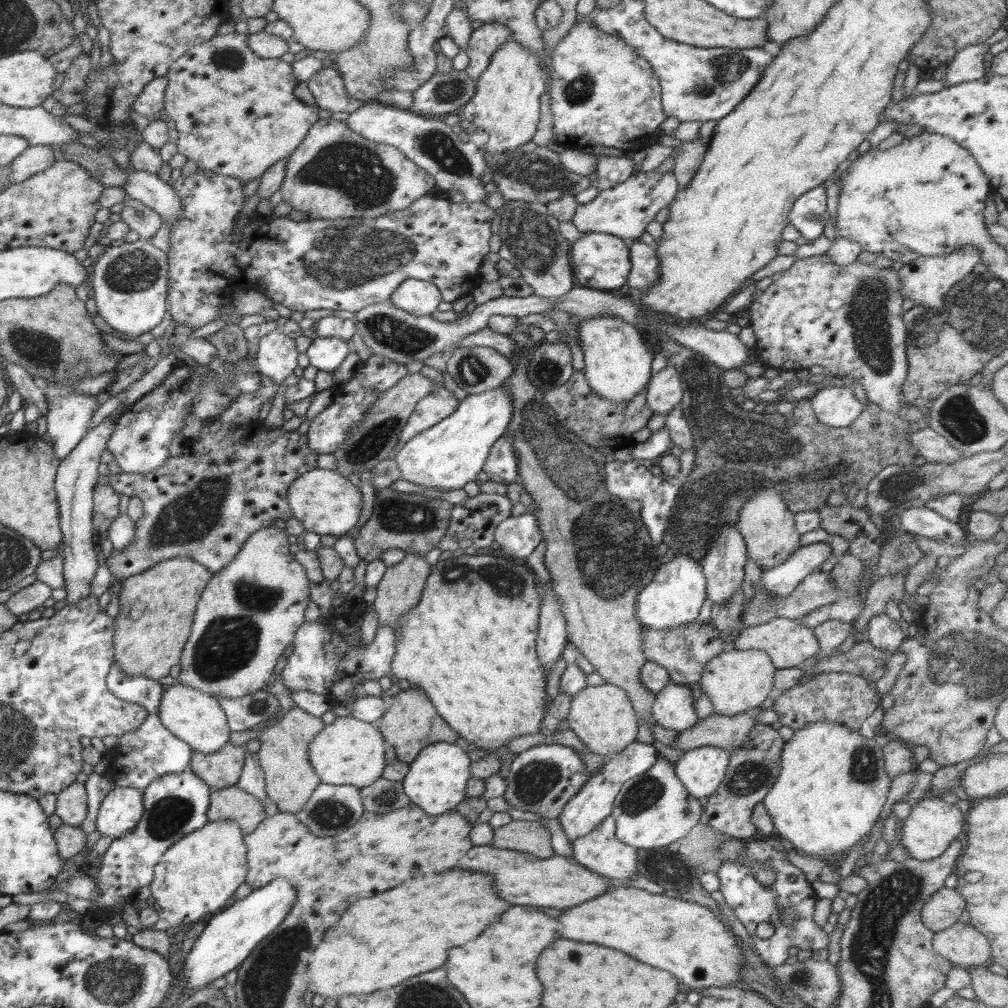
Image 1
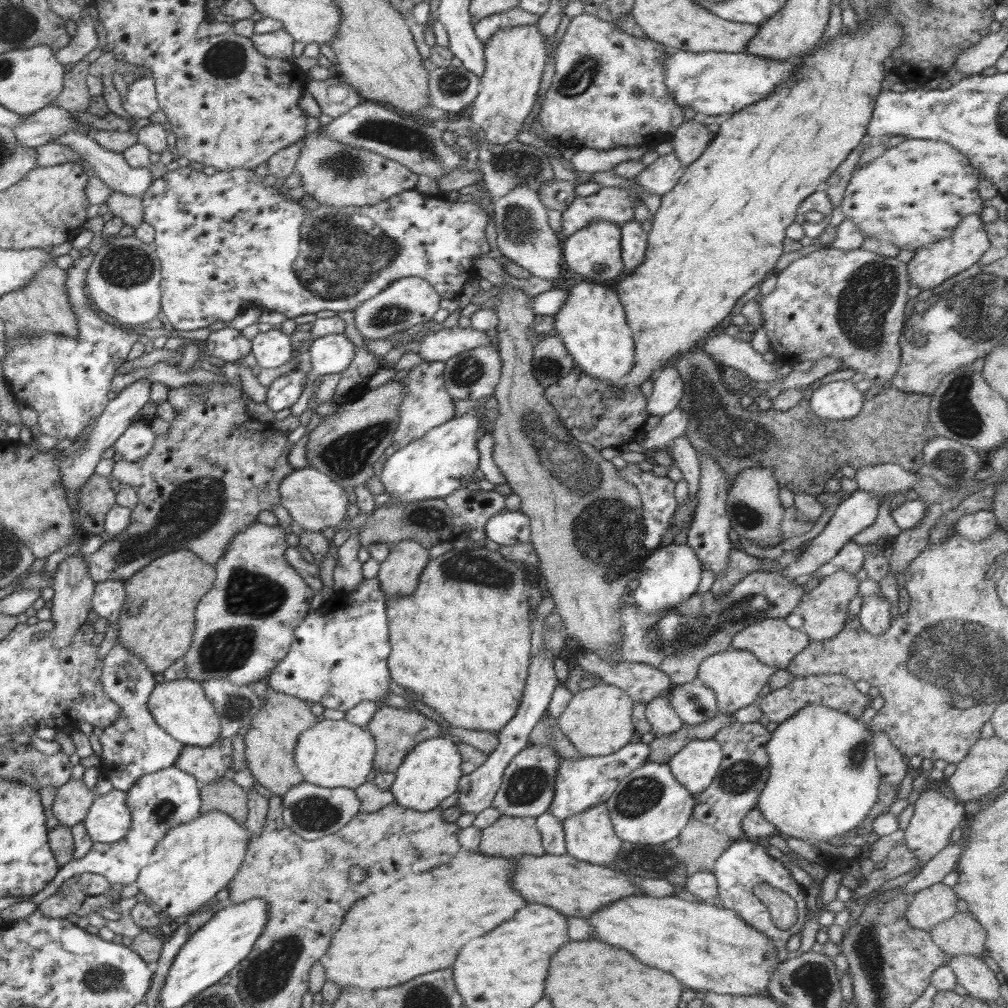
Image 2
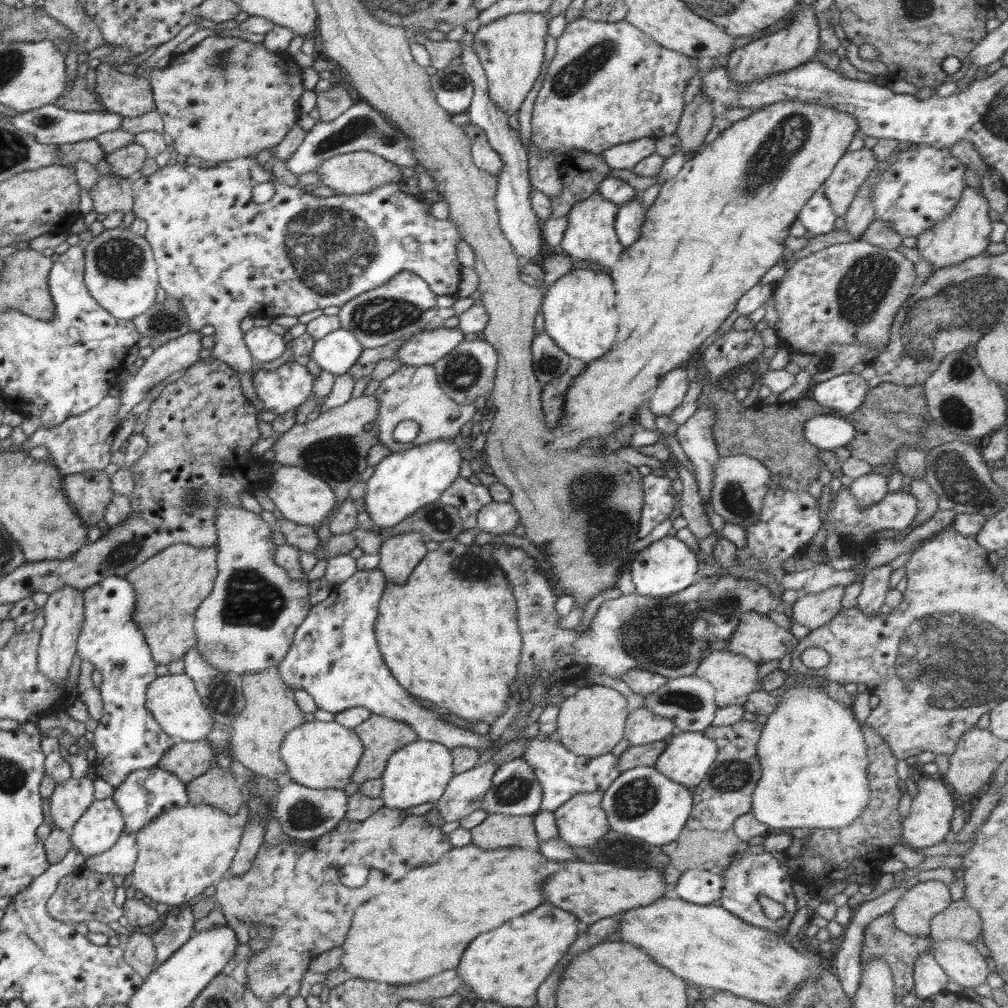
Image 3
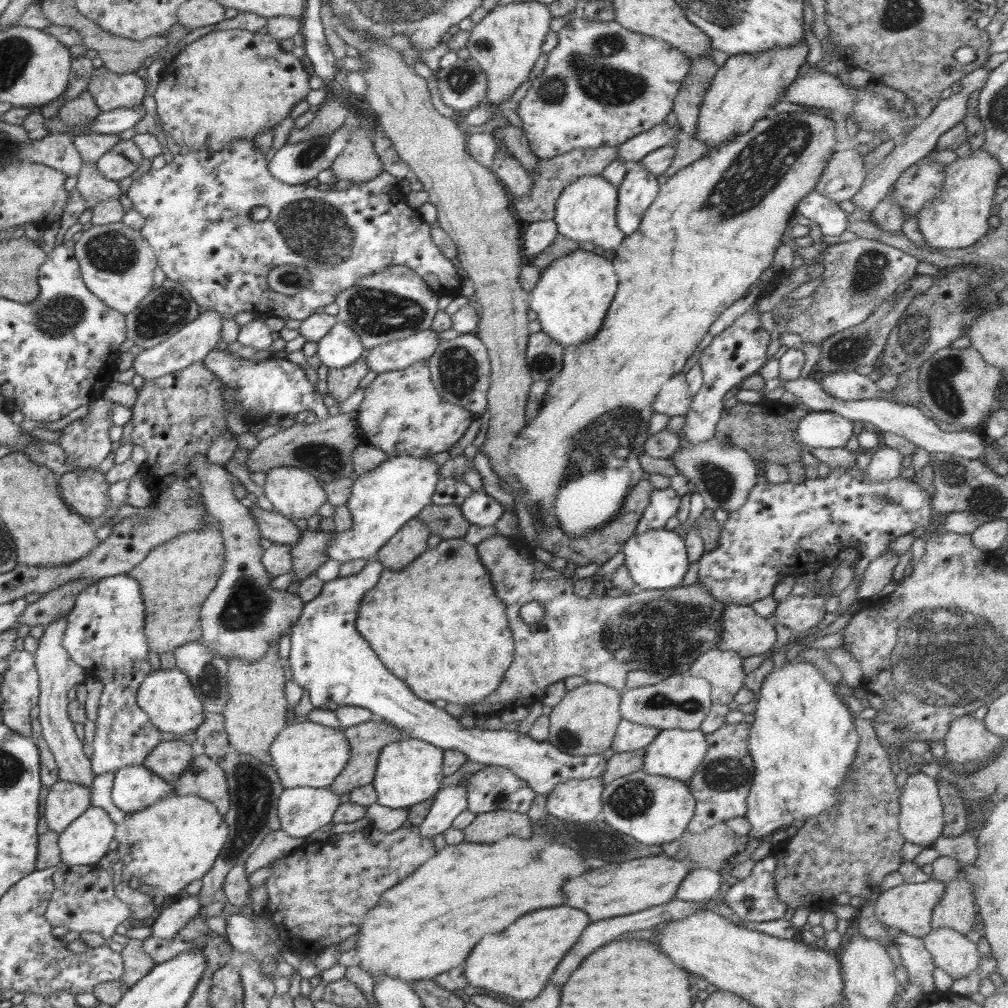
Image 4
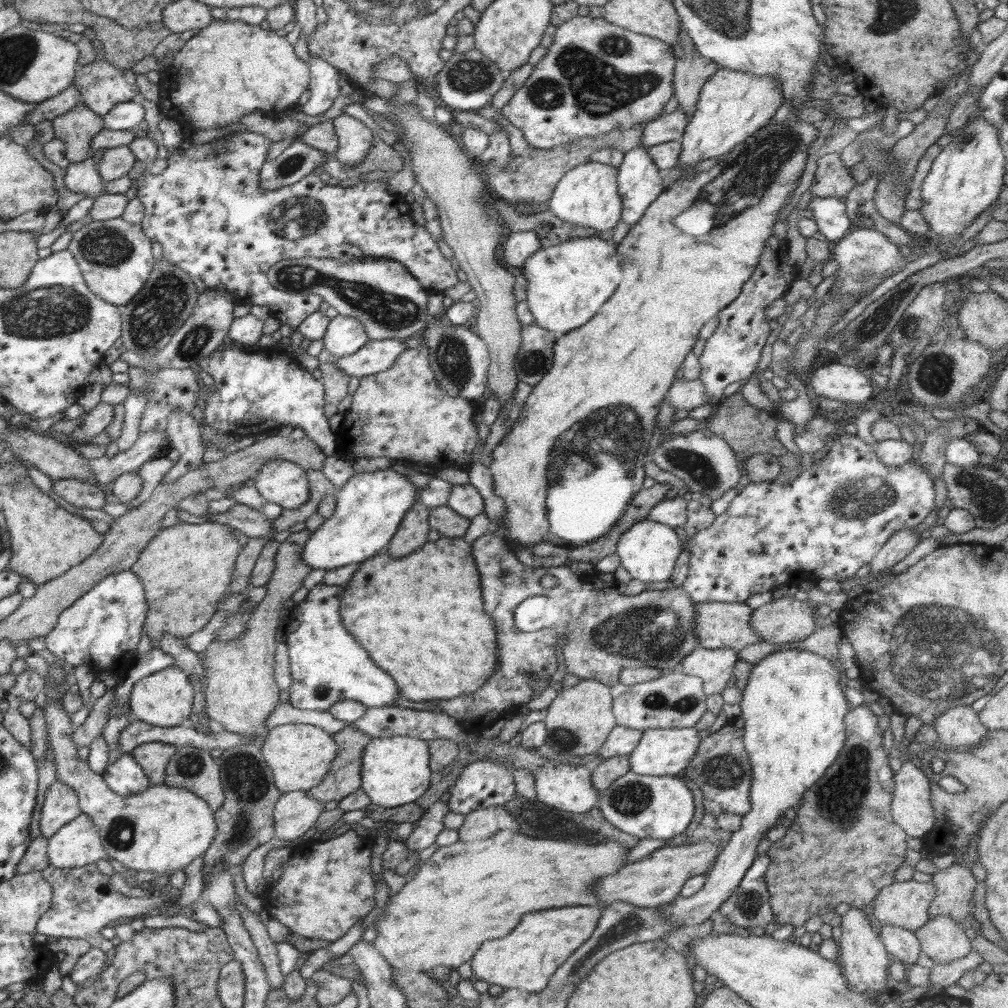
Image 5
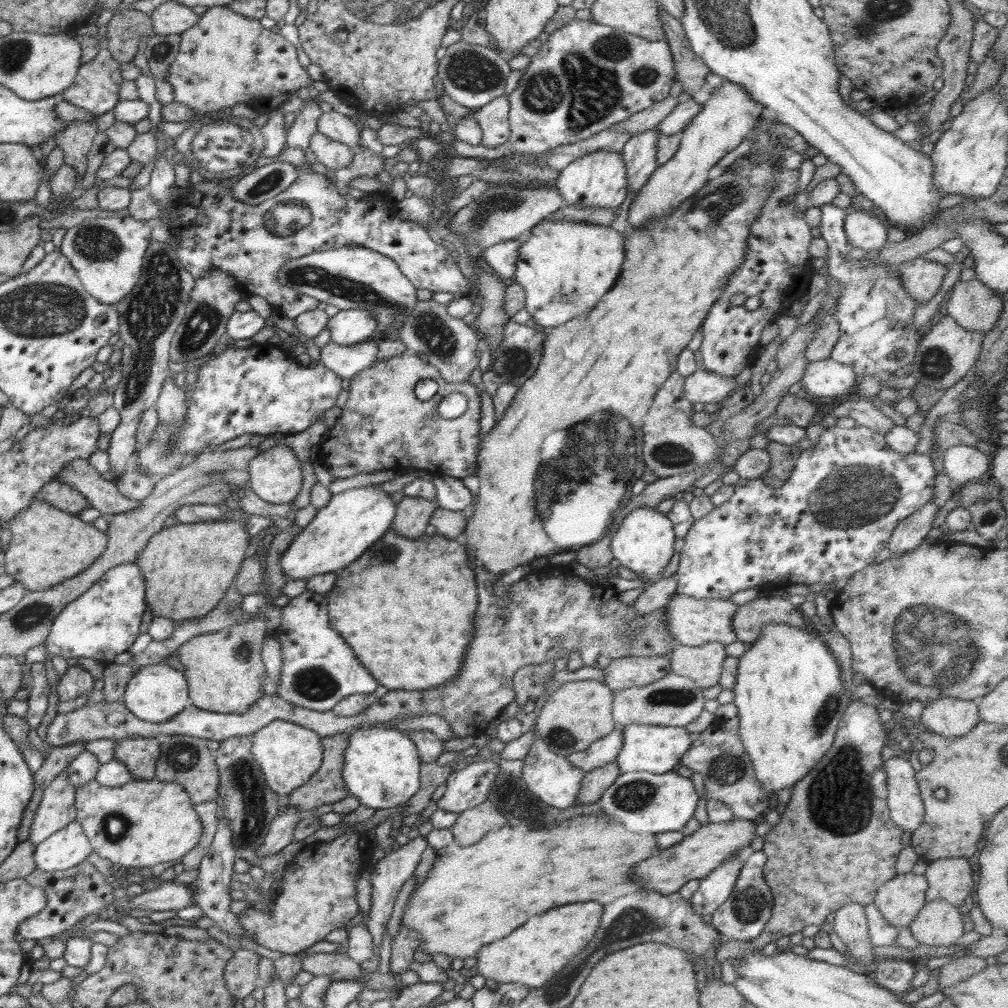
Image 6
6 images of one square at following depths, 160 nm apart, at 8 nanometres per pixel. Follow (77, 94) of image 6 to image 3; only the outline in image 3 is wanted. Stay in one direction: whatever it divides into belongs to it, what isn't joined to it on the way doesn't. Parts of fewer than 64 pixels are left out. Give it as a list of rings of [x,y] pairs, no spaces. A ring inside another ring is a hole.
[[[106,60],[95,68],[95,73],[94,90],[105,110],[123,117],[142,116],[155,110],[149,79],[119,72]]]

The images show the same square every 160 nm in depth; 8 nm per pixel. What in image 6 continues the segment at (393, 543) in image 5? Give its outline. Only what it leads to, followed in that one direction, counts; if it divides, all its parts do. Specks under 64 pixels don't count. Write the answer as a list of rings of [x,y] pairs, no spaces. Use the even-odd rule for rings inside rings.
[[[404,497],[397,504],[392,529],[400,536],[417,539],[425,534],[424,530],[437,506],[437,502],[425,498]]]

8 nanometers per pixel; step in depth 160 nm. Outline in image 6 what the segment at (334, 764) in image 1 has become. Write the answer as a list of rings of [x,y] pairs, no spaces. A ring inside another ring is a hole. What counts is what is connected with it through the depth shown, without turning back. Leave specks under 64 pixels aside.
[[[272,720],[264,728],[260,728],[254,734],[254,740],[251,740],[252,755],[260,765],[270,790],[286,795],[307,783],[322,764],[322,739],[316,732],[285,720]]]

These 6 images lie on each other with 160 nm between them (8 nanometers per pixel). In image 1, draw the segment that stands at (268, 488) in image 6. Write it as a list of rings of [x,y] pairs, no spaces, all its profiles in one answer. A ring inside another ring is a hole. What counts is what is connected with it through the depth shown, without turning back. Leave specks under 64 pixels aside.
[[[316,468],[296,478],[287,490],[292,517],[297,518],[308,532],[343,536],[357,523],[363,507],[363,496],[355,485],[335,470]]]

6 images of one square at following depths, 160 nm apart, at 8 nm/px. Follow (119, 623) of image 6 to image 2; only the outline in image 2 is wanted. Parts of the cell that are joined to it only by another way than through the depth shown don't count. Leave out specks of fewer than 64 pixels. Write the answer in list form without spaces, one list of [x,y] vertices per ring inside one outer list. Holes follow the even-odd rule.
[[[105,580],[95,583],[94,596],[91,608],[102,618],[108,620],[108,624],[114,624],[118,629],[120,611],[125,599],[125,586],[123,580]],[[119,634],[116,644],[103,659],[101,684],[108,699],[120,707],[120,718],[116,724],[102,729],[99,737],[101,765],[98,769],[101,778],[108,779],[114,789],[122,791],[127,791],[137,778],[145,774],[170,768],[184,750],[184,744],[169,736],[148,711],[148,700],[157,683],[155,673],[146,666],[138,655],[120,643]]]

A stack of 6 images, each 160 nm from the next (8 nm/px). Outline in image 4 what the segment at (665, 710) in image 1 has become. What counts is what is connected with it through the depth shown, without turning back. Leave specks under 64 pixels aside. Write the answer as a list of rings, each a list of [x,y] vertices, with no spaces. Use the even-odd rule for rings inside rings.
[[[622,719],[618,723],[618,730],[616,730],[616,736],[612,742],[611,749],[618,753],[646,748],[652,744],[652,740],[660,732],[662,730],[655,726],[642,726],[641,724]]]

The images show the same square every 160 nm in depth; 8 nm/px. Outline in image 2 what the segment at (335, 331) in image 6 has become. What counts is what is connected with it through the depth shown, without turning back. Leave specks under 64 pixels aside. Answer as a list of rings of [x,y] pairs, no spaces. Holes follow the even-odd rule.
[[[344,333],[330,334],[313,339],[307,352],[312,370],[307,373],[306,386],[300,398],[290,407],[294,416],[300,416],[308,409],[309,400],[313,397],[313,383],[318,376],[346,370],[354,358],[355,346]]]

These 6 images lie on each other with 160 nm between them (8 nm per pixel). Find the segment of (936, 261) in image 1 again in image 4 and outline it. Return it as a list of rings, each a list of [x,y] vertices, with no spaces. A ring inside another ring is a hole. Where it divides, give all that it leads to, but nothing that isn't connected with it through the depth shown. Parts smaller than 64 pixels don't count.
[[[982,147],[972,151],[968,157],[958,157],[955,162],[946,165],[942,194],[938,198],[934,198],[932,202],[924,204],[924,208],[917,214],[918,228],[924,236],[923,244],[933,249],[957,249],[980,242],[991,230],[989,219],[1001,174],[1003,172],[998,159]]]

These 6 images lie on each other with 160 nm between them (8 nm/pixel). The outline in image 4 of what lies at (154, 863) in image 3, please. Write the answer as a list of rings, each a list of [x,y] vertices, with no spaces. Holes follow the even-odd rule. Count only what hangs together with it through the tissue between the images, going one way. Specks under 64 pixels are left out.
[[[175,792],[140,812],[126,814],[122,821],[116,825],[113,840],[118,844],[115,850],[123,864],[142,884],[161,888],[166,896],[178,896],[192,880],[200,880],[212,868],[230,833],[225,817],[208,800],[196,795],[177,795]]]

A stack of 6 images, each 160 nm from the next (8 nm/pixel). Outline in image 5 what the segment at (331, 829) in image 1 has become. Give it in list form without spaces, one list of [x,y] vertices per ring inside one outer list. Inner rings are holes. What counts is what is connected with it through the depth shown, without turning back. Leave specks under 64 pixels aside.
[[[306,790],[281,795],[273,811],[274,832],[280,840],[294,840],[315,825],[326,803],[307,795]]]

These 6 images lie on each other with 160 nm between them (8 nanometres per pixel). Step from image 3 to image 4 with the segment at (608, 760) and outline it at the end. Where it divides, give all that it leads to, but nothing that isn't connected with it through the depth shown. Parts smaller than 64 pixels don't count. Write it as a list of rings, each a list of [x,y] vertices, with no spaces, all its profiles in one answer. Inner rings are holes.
[[[377,559],[371,560],[364,565],[364,568],[358,574],[338,577],[329,580],[321,586],[320,594],[316,595],[311,601],[303,606],[303,611],[291,627],[291,649],[285,667],[288,676],[296,682],[306,692],[310,692],[310,701],[316,710],[336,711],[340,706],[356,706],[372,712],[376,719],[394,724],[400,732],[406,737],[416,740],[424,740],[442,750],[454,749],[463,752],[467,760],[480,762],[492,766],[507,767],[512,774],[525,780],[528,786],[544,795],[546,798],[552,792],[556,784],[563,783],[568,779],[600,779],[606,770],[607,760],[603,755],[582,755],[562,752],[547,741],[536,741],[528,734],[520,732],[509,732],[508,730],[480,730],[470,721],[459,721],[451,716],[444,709],[436,708],[434,704],[418,699],[414,692],[400,678],[394,676],[384,663],[378,658],[378,655],[370,648],[370,645],[362,635],[356,630],[355,620],[357,619],[357,610],[365,592],[376,586],[381,572],[386,567],[378,562]]]

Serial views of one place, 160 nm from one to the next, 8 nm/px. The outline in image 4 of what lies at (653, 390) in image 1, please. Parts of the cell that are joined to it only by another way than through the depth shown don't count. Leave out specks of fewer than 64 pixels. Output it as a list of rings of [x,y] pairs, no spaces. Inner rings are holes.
[[[679,372],[661,386],[653,402],[653,409],[656,413],[670,417],[686,415],[690,410],[692,399],[685,375]]]

